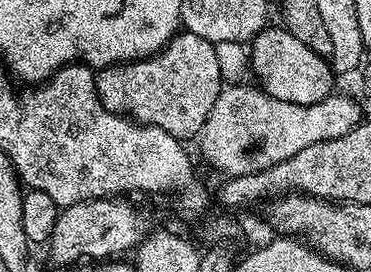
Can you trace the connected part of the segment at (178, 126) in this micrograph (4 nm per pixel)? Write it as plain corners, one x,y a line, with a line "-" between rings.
180,31
154,57
120,61
118,65
98,70
97,95
103,106
117,115
130,117
141,125
161,127
161,131
169,131
169,135
180,139
198,138
205,119
209,119
209,111
213,111
213,103
217,103
217,95
225,87
219,53
209,39

